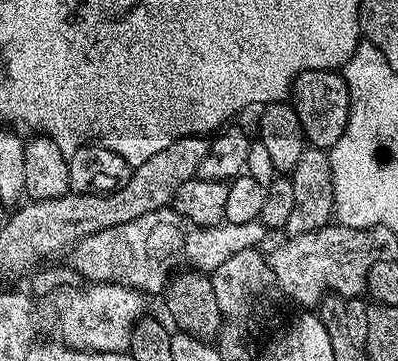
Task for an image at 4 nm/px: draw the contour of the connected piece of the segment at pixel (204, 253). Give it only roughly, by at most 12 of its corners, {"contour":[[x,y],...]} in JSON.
{"contour":[[166,208],[95,232],[67,262],[86,283],[160,295],[267,231],[194,226]]}

